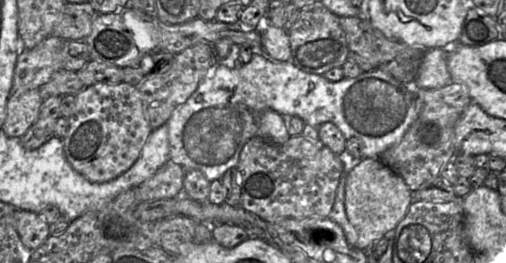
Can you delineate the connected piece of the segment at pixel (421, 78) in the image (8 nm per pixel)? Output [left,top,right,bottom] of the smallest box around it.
[415,42,459,90]

